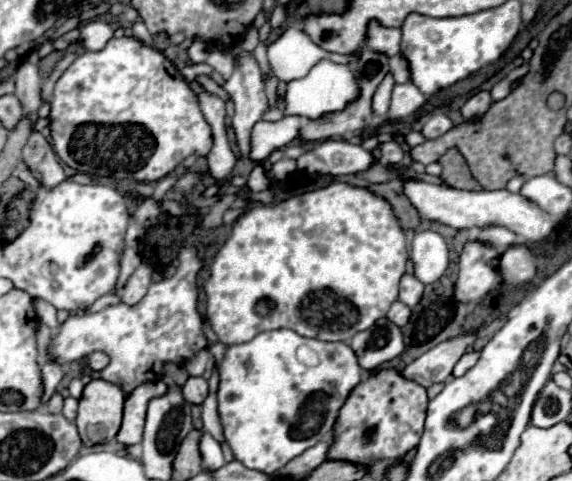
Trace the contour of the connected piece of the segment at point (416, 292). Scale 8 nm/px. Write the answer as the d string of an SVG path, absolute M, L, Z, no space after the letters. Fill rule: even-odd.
M405 274L401 284L399 284L399 300L403 304L407 304L409 308L413 308L413 306L419 304L419 300L423 296L423 290L425 290L425 286L415 276Z

